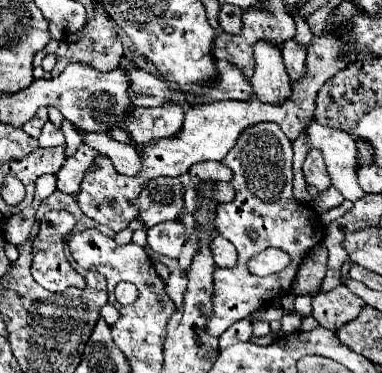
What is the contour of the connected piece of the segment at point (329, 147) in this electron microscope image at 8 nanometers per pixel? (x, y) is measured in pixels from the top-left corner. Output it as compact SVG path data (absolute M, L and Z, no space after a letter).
M316 118L308 122L304 132L308 134L310 148L318 148L324 154L328 172L332 176L332 184L342 192L342 196L350 202L362 198L364 190L360 188L356 172L352 170L354 164L358 164L354 140L340 130L332 130L318 124Z

